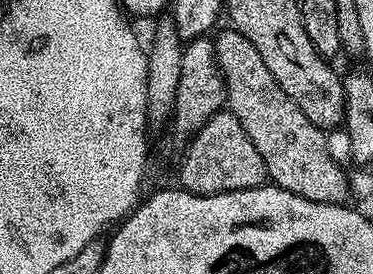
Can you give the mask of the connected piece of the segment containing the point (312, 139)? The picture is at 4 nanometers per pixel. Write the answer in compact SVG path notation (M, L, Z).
M219 30L214 39L214 56L226 80L228 110L240 125L244 125L244 133L248 133L252 145L256 145L256 153L260 153L273 186L296 193L296 197L304 197L313 203L345 204L348 175L343 164L337 163L329 153L327 132L312 125L312 121L300 113L292 97L280 89L268 65L264 65L256 45L252 45L252 41L239 31L225 30Z

